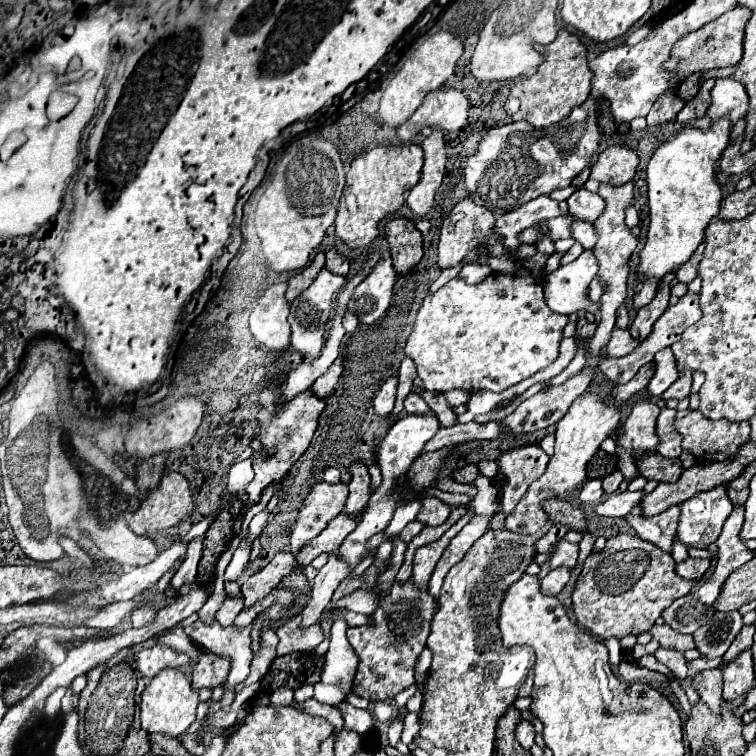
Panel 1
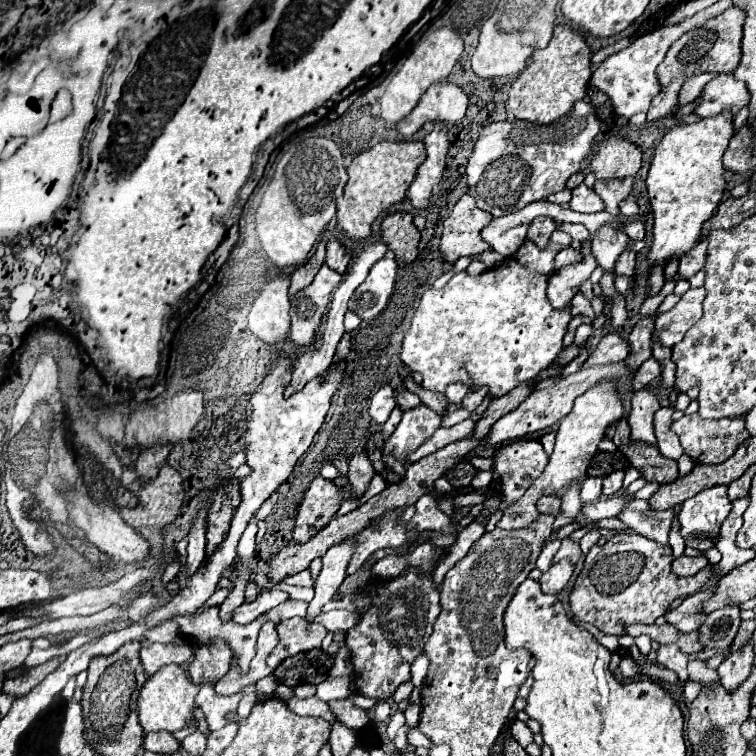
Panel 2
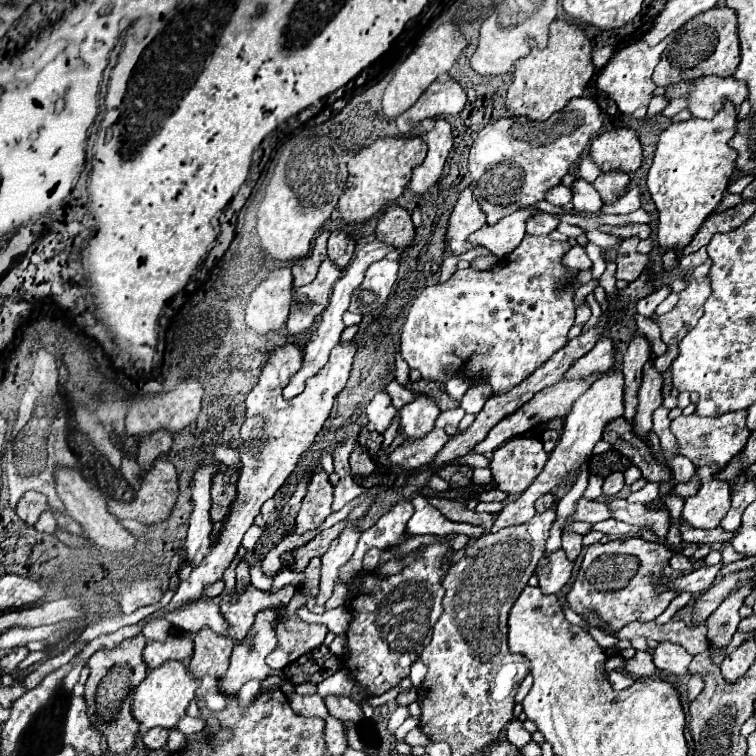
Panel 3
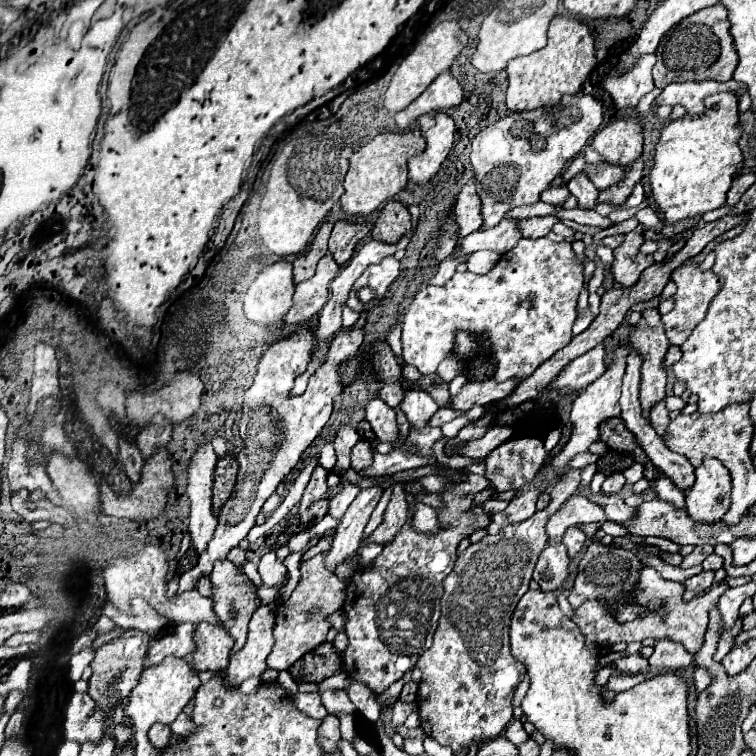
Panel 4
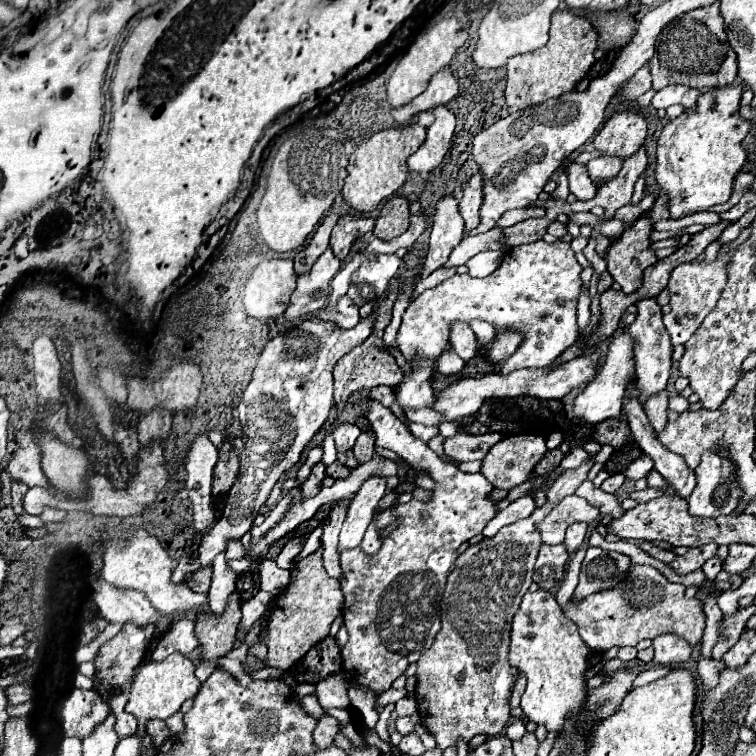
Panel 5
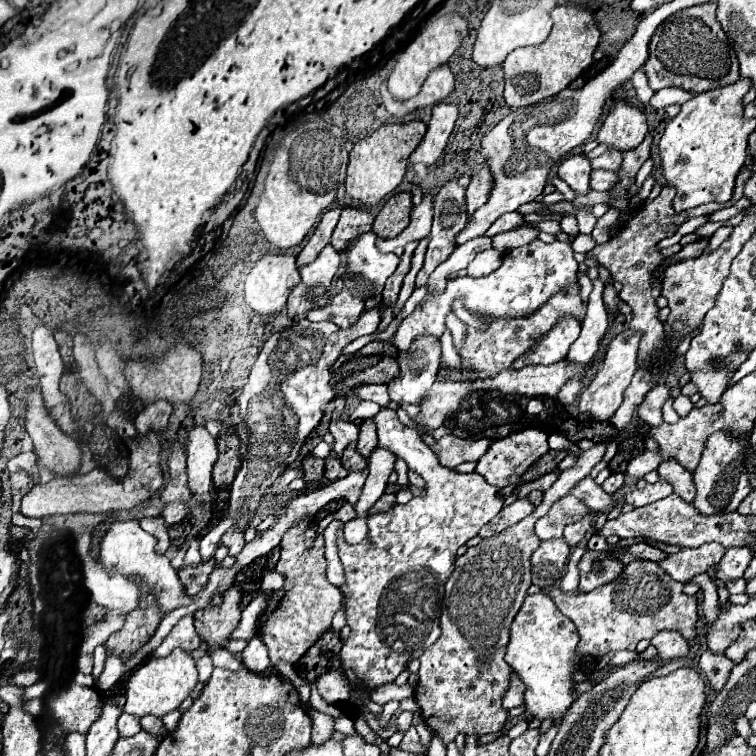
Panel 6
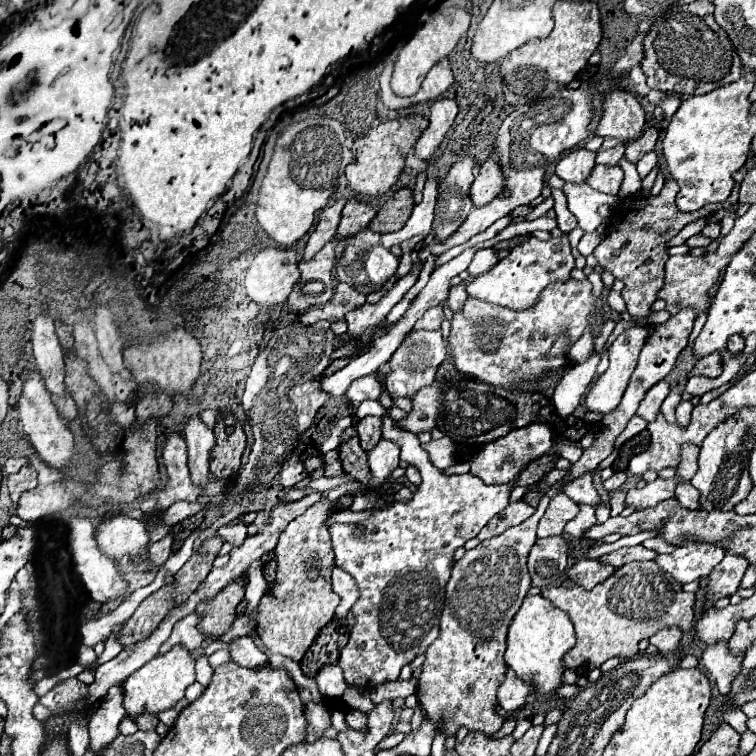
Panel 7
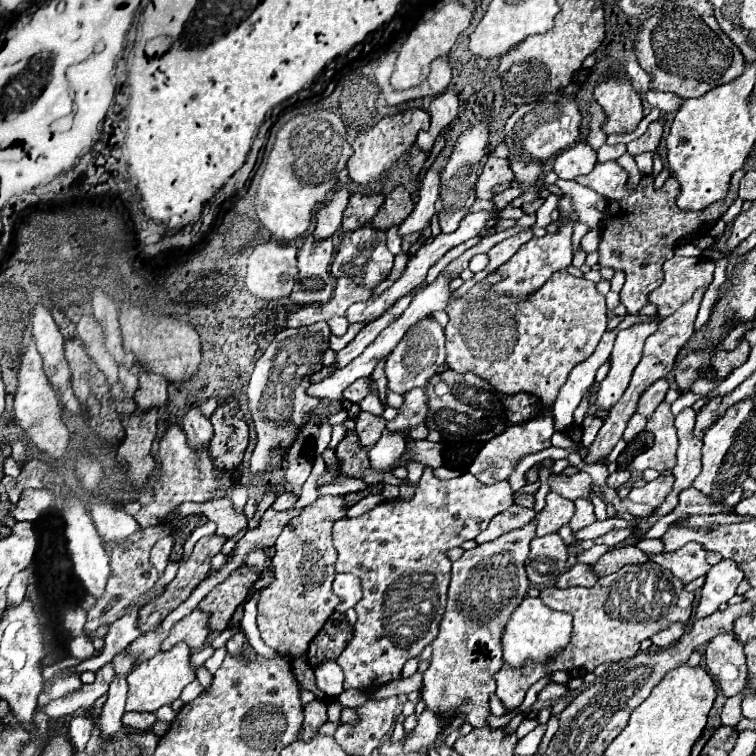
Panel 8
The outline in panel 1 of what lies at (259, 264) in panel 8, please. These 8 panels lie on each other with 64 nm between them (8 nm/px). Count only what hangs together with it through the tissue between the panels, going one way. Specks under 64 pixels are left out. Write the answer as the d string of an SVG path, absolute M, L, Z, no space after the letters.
M284 282L270 286L250 316L250 330L256 342L272 352L284 352L290 346L290 306L284 300L284 292Z

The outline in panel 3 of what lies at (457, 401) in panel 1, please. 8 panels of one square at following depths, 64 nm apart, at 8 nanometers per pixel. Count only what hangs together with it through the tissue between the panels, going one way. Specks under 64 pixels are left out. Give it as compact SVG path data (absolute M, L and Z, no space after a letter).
M454 376L446 382L446 394L454 400L460 400L468 388L470 388L470 380L466 376Z

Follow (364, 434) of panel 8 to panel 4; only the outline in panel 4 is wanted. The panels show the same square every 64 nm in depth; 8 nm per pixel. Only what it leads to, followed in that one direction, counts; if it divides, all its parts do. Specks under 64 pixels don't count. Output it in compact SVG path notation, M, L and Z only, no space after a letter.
M358 442L352 448L352 468L354 470L366 470L370 464L372 464L370 442Z

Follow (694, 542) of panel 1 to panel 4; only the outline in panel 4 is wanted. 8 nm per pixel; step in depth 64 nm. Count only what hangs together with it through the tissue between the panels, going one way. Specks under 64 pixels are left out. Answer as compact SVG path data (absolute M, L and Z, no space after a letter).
M704 460L696 468L696 482L686 494L686 514L694 522L714 524L730 508L730 474L720 460Z

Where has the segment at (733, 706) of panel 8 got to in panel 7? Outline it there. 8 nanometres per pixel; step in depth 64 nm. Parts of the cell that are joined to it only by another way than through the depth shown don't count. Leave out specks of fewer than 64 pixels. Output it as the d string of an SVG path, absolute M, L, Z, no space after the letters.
M728 708L728 712L724 712L724 722L728 722L738 734L744 734L748 728L746 728L746 714L742 710L736 710L736 708Z

